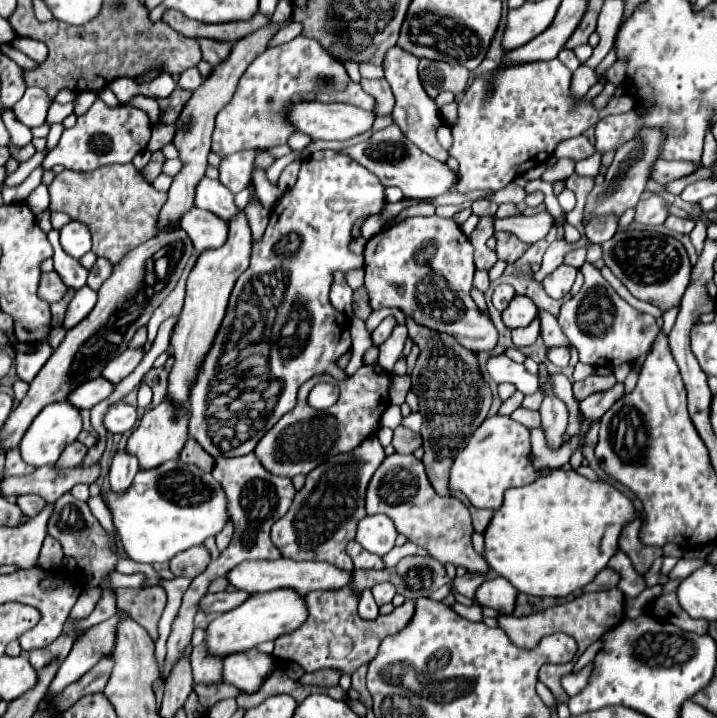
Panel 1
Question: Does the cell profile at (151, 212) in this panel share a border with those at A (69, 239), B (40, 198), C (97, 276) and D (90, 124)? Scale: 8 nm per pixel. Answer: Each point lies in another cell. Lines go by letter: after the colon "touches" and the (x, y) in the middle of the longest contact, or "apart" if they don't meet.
A: touches (87, 227)
B: touches (49, 196)
C: touches (106, 259)
D: touches (97, 167)

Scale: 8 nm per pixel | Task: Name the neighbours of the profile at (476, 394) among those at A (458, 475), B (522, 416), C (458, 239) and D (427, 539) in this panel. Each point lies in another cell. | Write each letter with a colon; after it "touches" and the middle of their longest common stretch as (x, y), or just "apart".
A: touches (458, 453)
B: apart
C: touches (442, 332)
D: touches (430, 483)

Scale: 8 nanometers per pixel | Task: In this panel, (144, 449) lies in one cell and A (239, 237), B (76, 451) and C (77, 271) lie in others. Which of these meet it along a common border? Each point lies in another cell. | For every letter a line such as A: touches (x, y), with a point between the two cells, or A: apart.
A: touches (175, 402)
B: apart
C: apart

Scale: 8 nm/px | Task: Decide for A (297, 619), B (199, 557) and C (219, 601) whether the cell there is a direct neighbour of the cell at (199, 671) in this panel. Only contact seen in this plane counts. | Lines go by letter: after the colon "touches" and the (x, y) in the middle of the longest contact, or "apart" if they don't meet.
A: touches (211, 652)
B: apart
C: apart

